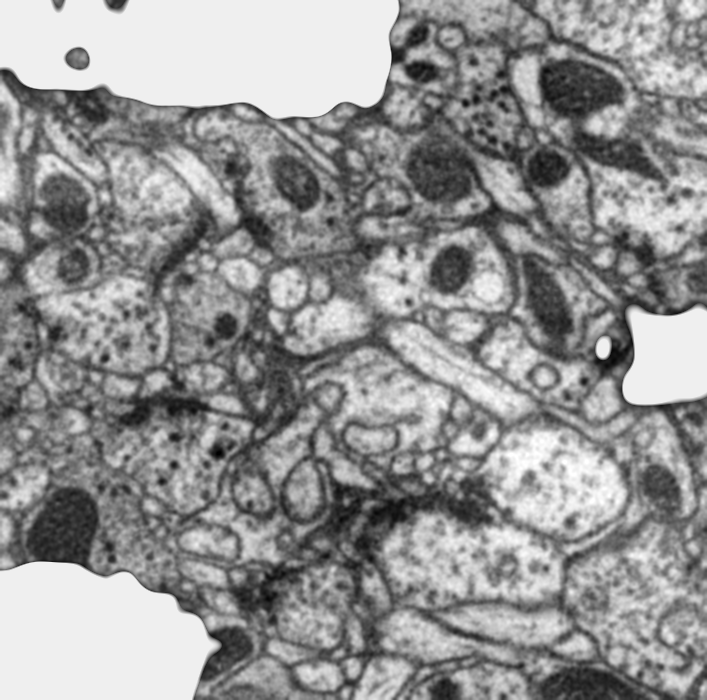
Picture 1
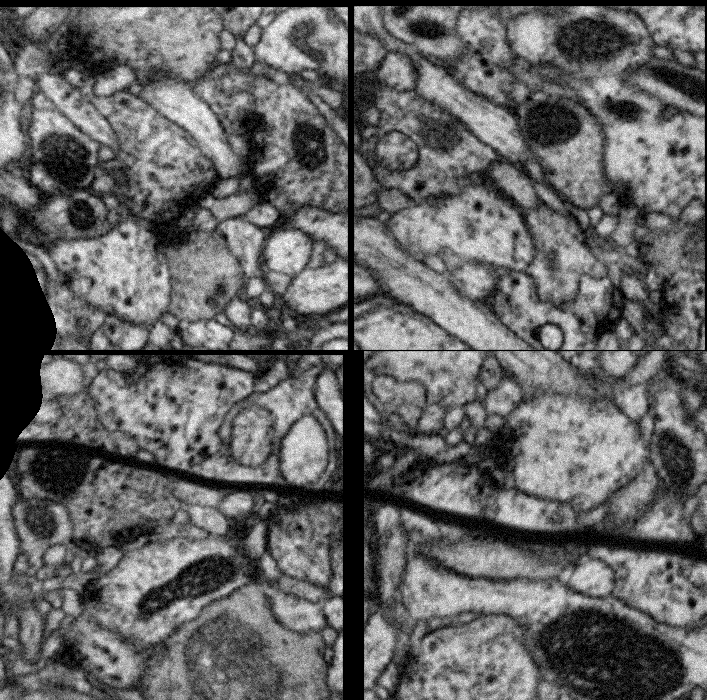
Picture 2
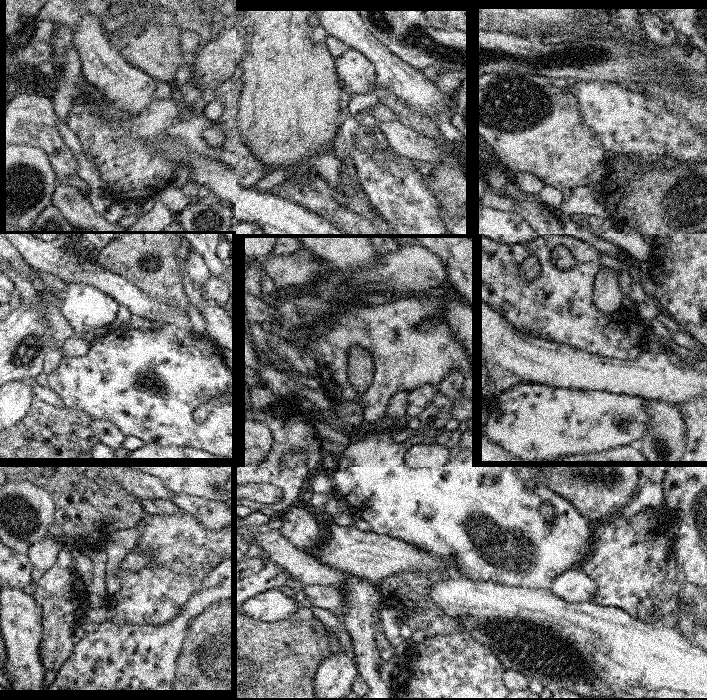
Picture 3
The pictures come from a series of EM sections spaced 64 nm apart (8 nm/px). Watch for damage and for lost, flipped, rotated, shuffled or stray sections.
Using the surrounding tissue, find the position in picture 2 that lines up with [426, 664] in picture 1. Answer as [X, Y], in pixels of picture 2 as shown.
[430, 616]

